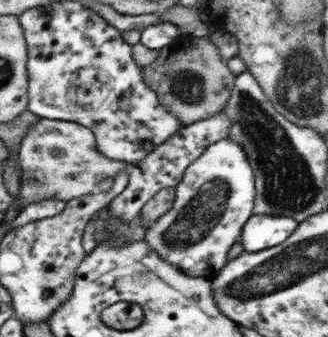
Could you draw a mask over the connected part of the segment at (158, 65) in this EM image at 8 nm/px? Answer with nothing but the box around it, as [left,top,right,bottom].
[142,37,237,126]

